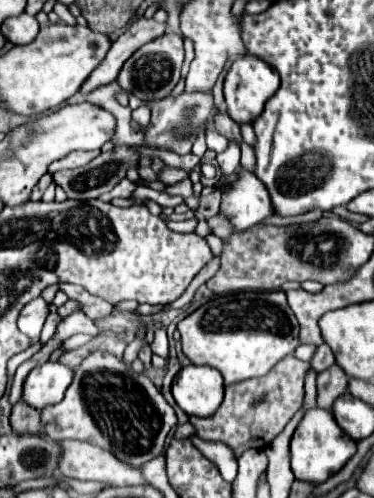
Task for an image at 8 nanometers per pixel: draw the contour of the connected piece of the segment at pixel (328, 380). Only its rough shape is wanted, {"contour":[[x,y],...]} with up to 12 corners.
{"contour":[[336,363],[318,373],[318,407],[330,409],[348,389]]}

